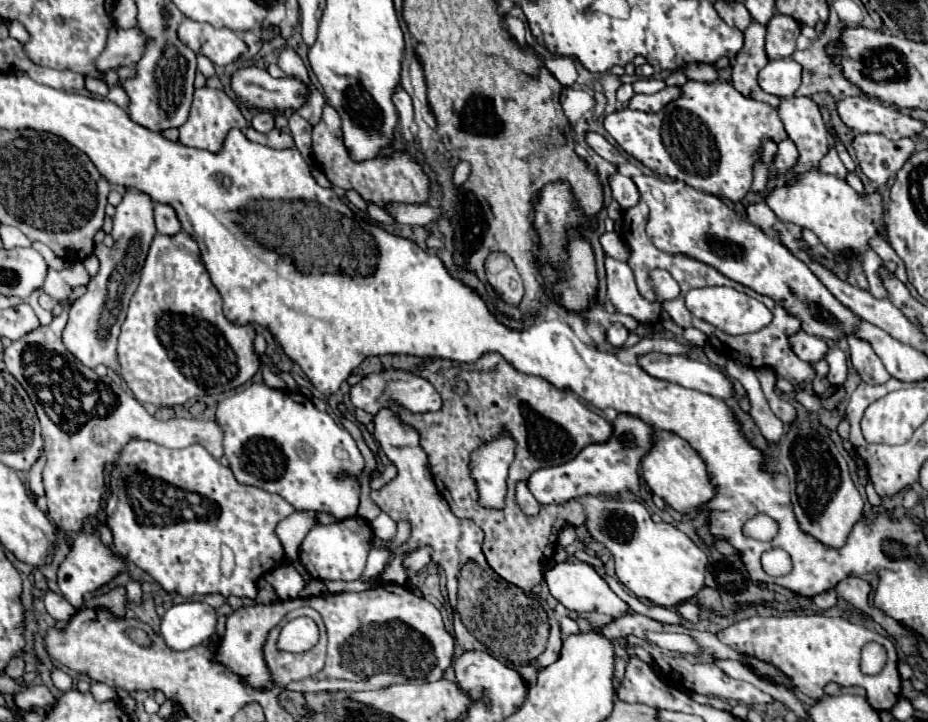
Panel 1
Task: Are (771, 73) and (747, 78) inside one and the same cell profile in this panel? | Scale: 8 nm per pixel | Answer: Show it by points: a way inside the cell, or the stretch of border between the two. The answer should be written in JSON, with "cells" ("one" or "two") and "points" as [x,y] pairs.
{"cells":"two","points":[[768,60],[767,65],[765,65],[763,69],[759,71],[758,84],[761,86],[761,89],[763,89],[763,91],[776,95],[780,98]]}

